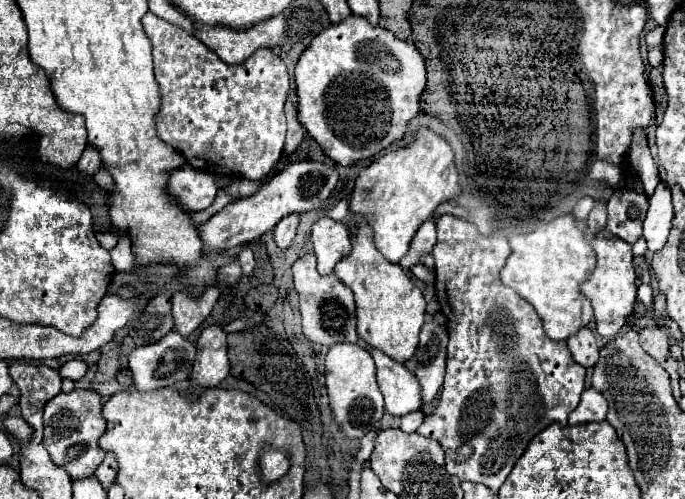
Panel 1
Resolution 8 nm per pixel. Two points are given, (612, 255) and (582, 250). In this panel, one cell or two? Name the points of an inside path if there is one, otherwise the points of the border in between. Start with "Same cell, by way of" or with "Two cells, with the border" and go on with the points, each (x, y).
Two cells, with the border (590, 239), (590, 245), (592, 245), (597, 255), (597, 265), (592, 276), (581, 286), (581, 290), (591, 301), (594, 321)

